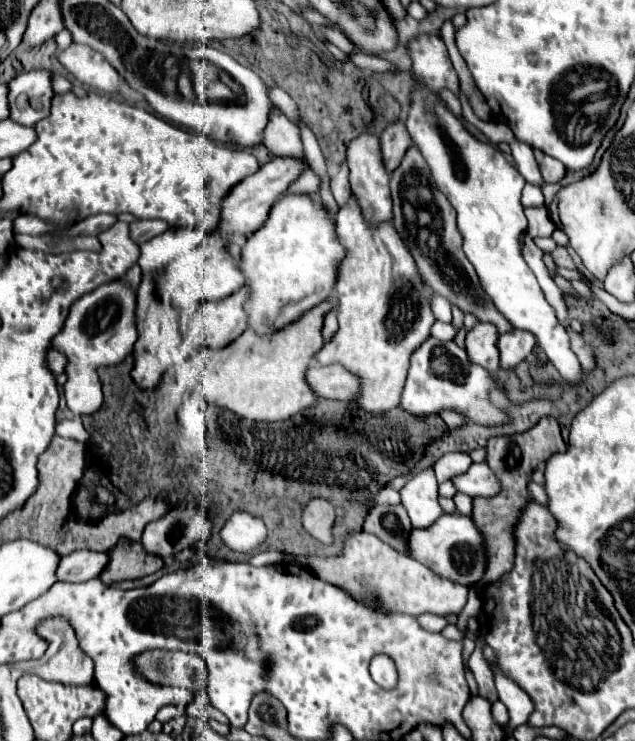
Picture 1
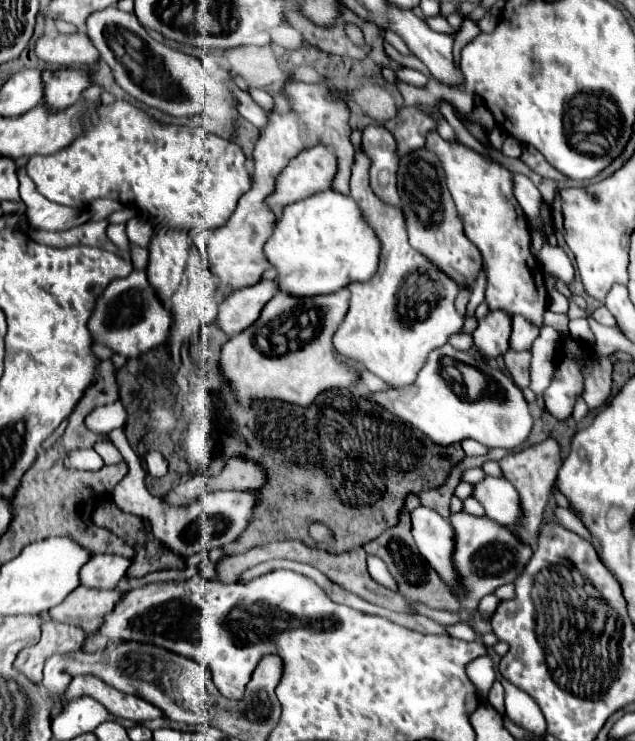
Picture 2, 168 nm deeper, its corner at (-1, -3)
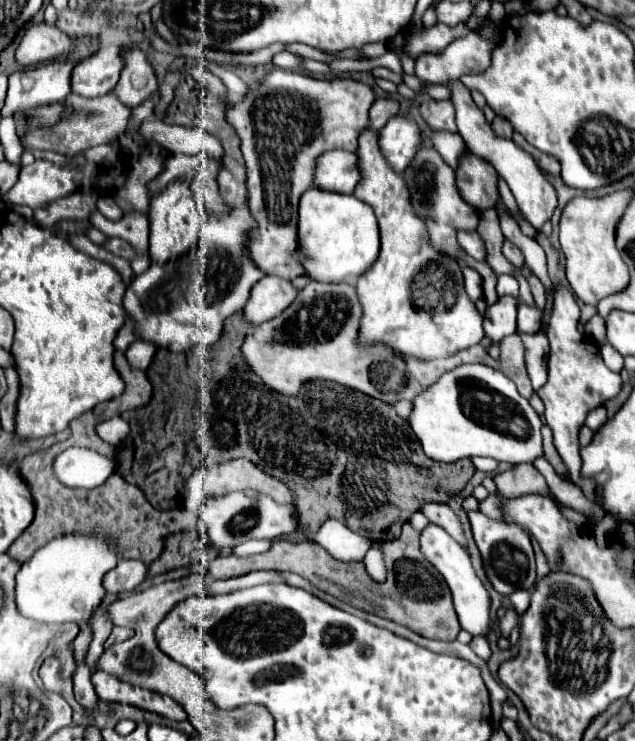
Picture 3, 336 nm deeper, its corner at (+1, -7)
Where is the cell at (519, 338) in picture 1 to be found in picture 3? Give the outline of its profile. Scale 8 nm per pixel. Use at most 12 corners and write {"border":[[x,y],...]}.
{"border":[[519,305],[517,333],[537,333],[541,311]]}

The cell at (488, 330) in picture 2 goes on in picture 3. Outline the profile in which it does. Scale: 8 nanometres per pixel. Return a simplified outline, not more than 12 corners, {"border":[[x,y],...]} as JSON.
{"border":[[517,299],[485,311],[485,337],[501,343],[517,331]]}

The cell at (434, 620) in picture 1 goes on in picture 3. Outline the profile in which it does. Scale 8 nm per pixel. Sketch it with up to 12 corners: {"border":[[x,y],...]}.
{"border":[[473,637],[469,647],[487,661],[491,655],[485,637]]}

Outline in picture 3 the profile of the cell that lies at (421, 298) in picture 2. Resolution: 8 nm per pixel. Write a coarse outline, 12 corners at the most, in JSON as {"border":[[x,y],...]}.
{"border":[[359,135],[353,195],[381,229],[357,345],[421,361],[483,339],[461,267]]}

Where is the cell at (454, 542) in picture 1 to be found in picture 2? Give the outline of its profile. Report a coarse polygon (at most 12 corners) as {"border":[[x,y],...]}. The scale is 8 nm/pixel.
{"border":[[459,511],[459,601],[515,583],[533,551],[509,527]]}

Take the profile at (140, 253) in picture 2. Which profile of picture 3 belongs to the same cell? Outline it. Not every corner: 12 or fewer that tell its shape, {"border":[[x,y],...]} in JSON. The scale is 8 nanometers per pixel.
{"border":[[101,213],[91,223],[109,237],[121,237],[137,253],[147,251],[147,213],[109,221]]}

